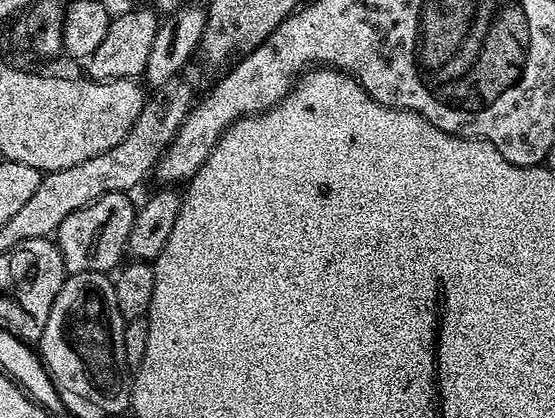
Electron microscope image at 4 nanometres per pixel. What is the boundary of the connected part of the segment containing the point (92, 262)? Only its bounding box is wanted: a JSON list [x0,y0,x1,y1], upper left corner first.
[54,193,137,275]

